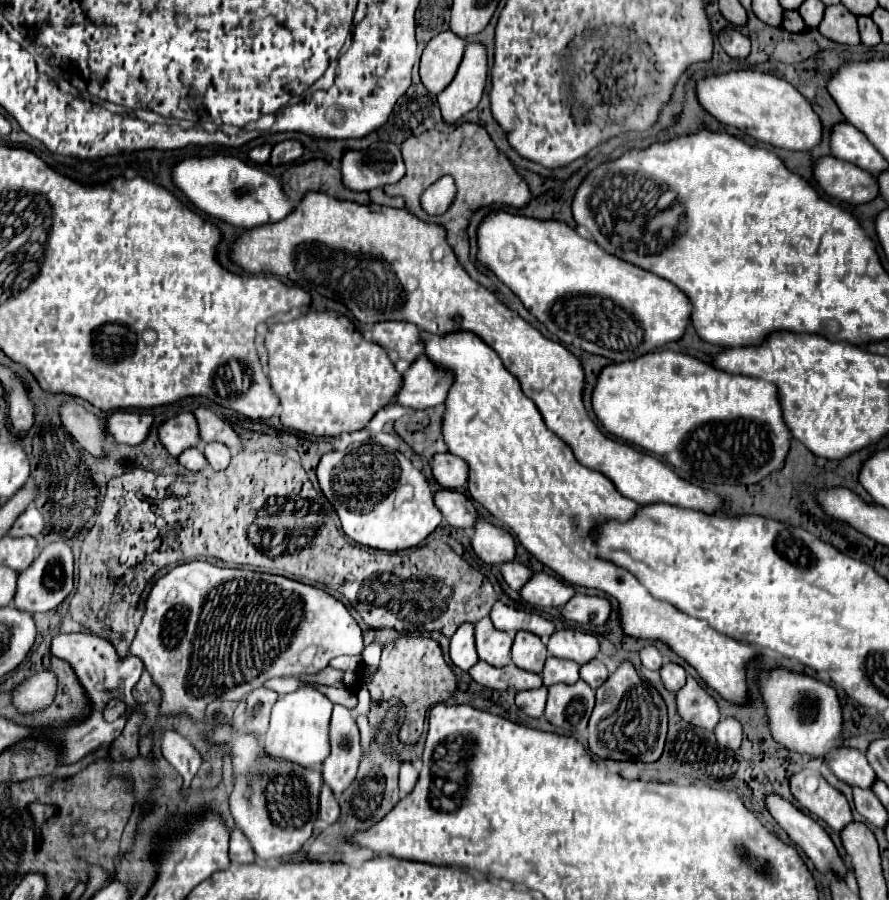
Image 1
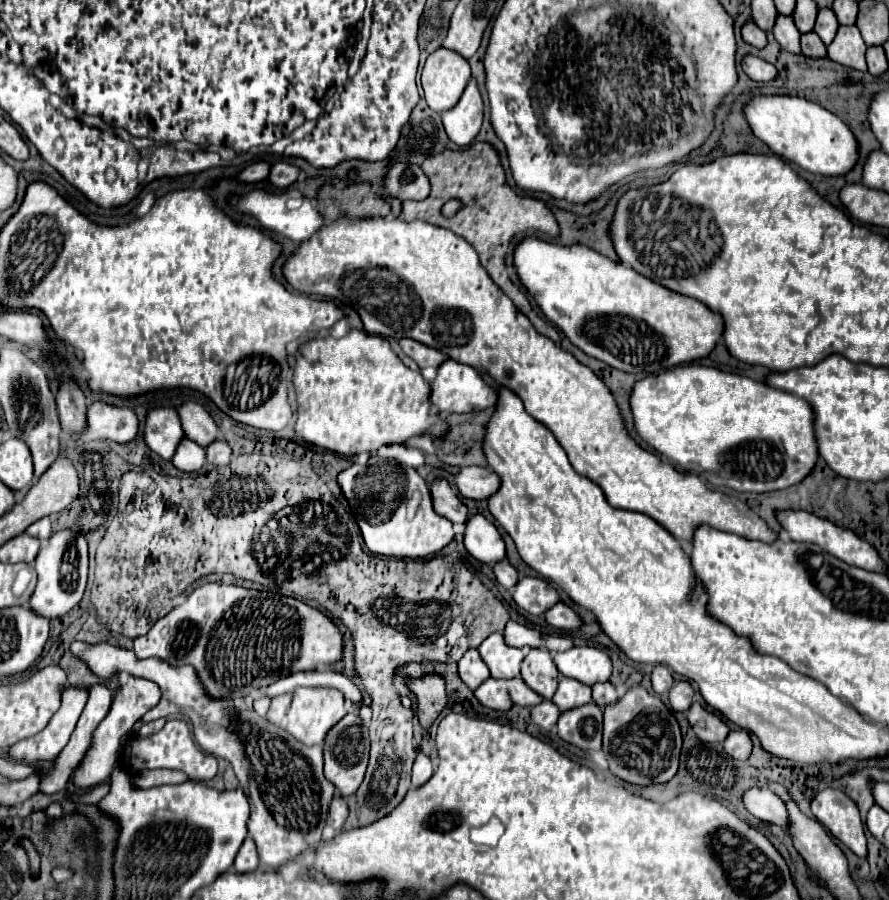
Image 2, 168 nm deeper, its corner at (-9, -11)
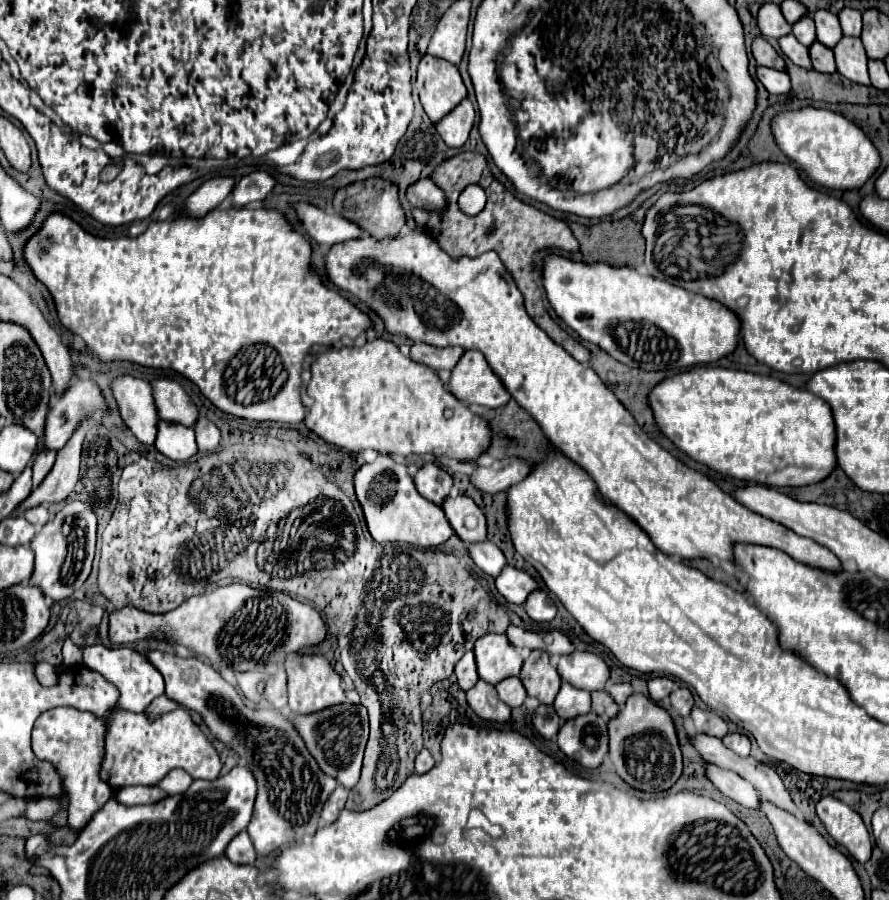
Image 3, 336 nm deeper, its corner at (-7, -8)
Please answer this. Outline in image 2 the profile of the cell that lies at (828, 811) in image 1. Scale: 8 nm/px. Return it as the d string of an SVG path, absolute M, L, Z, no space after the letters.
M824 788L812 800L812 814L856 856L866 856L866 836L858 806L836 788Z

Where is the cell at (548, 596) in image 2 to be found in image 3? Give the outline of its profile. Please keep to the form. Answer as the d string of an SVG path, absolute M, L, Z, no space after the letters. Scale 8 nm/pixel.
M506 565L504 571L500 571L500 575L496 577L496 589L498 593L510 601L510 603L518 603L524 605L528 593L532 593L532 589L536 589L538 583L524 571Z

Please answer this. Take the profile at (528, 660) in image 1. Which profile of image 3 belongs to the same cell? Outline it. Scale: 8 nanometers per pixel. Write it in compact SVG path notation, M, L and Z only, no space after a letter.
M532 651L520 671L520 681L530 697L536 697L544 705L552 705L560 689L560 675L550 663L550 655L544 651Z

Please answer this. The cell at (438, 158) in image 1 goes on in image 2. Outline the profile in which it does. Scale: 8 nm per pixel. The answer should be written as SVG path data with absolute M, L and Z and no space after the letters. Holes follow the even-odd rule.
M474 142L472 146L462 148L462 152L460 150L456 150L456 152L444 150L440 154L428 156L422 162L422 170L430 178L430 186L432 186L430 196L426 200L418 200L418 202L404 200L402 202L402 218L406 222L424 220L434 226L444 226L444 228L452 230L454 234L462 236L468 244L474 246L474 250L480 256L480 264L486 266L486 272L490 274L490 278L514 302L514 306L524 316L528 316L528 320L534 324L534 328L542 336L548 336L554 342L560 342L558 330L548 320L542 320L538 316L538 312L534 312L534 308L530 306L530 302L528 302L526 294L520 290L520 286L510 282L510 274L504 266L504 252L506 252L508 242L514 234L518 234L526 228L536 228L536 230L542 230L550 236L558 234L558 224L554 220L554 214L548 210L548 206L538 198L522 198L508 186L504 168L500 164L500 156L486 142ZM450 198L460 198L464 202L464 208L458 212L458 216L444 218L444 216L440 216L440 208Z

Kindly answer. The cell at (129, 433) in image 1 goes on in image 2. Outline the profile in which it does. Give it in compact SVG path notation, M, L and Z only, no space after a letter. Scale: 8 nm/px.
M94 402L88 408L88 430L80 440L112 440L130 444L138 436L138 416L130 408L116 408L104 402Z

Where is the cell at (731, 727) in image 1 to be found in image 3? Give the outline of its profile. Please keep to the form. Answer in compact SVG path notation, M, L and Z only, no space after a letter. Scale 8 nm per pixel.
M732 731L732 733L728 733L722 741L724 741L724 745L726 745L728 749L732 749L736 755L740 755L740 757L748 757L748 755L750 755L750 739L748 739L744 733Z

